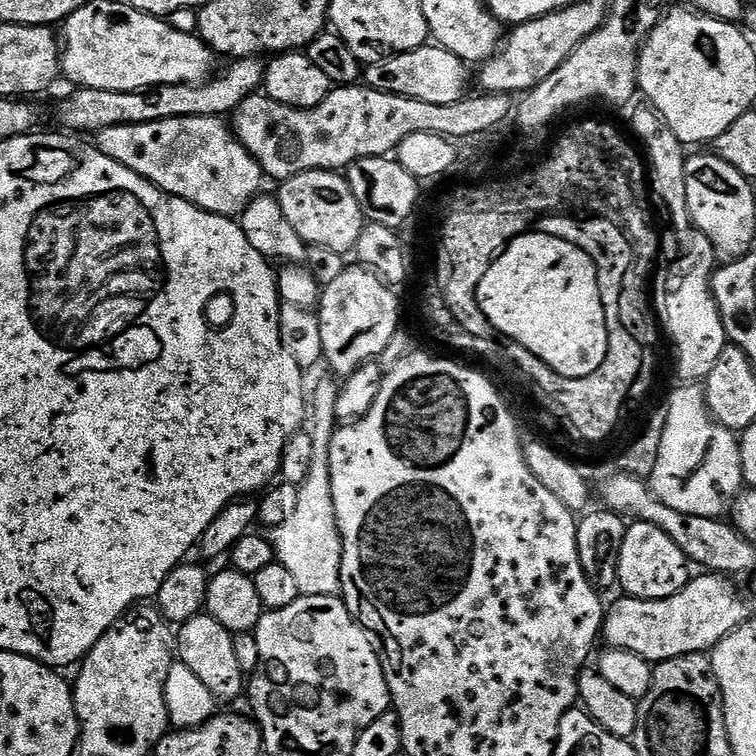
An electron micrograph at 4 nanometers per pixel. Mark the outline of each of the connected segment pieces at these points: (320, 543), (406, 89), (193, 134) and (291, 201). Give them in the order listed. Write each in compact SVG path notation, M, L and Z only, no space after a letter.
M335 379L320 380L316 384L316 389L310 392L310 415L306 424L312 433L314 442L314 459L310 462L310 474L299 485L298 510L287 522L282 522L282 526L271 529L270 539L272 548L276 551L276 560L286 570L290 570L291 576L298 581L298 590L301 596L335 596L340 590L340 567L342 566L342 538L338 530L338 522L334 514L334 498L332 497L332 487L330 486L330 458L328 457L328 447L330 438L335 434L338 421L336 418L336 403L340 393L340 384Z
M425 46L367 65L363 69L362 80L367 87L382 94L398 94L414 98L418 102L434 102L438 106L446 106L464 99L469 91L468 72L469 65L462 58L450 54L450 50L439 46Z
M187 116L162 122L110 126L95 133L94 143L106 158L134 170L162 191L219 216L239 217L253 196L261 195L260 164L219 116Z
M339 171L303 172L283 181L279 188L282 214L286 214L286 222L294 226L305 245L326 246L326 250L345 254L355 249L358 234L362 234L366 223L364 211L358 206L358 198L354 198L354 190L350 190L347 179Z

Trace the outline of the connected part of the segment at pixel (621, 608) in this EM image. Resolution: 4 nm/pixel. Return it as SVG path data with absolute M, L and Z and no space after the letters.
M720 574L693 575L678 594L661 600L624 596L604 613L602 640L608 648L630 650L643 660L659 662L695 652L711 653L722 638L753 619L752 604L740 596L731 579Z

